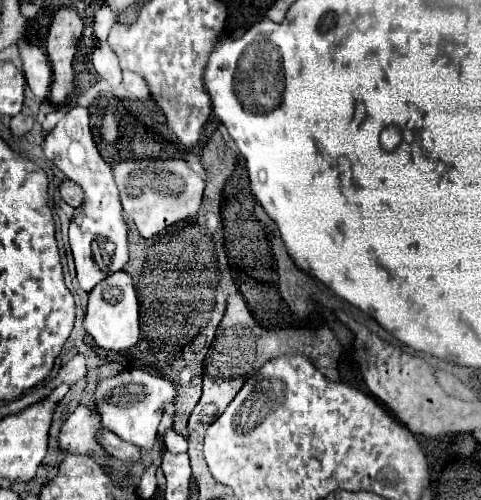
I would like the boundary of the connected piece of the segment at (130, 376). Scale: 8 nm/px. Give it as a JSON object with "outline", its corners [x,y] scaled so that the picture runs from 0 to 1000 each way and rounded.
{"outline":[[[262,740],[237,756],[220,756],[200,780],[200,820],[212,832],[216,856],[245,868],[254,880],[283,888],[287,896],[316,900],[328,876],[328,848],[341,828],[345,808],[362,808],[366,772],[333,752],[316,752],[299,740]]]}

